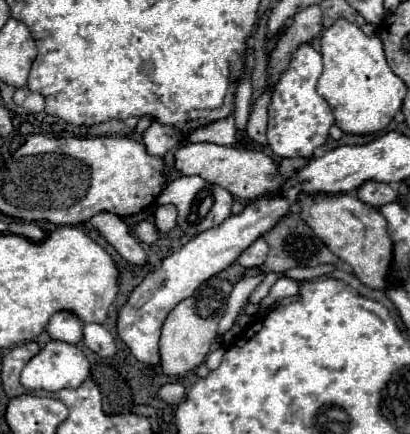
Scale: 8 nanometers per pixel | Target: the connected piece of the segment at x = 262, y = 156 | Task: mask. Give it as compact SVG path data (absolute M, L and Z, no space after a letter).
M187 144L179 146L175 152L175 170L179 170L183 176L201 176L205 182L219 184L221 188L229 190L235 198L251 202L259 196L273 194L285 178L277 172L277 164L271 156L257 150L245 150L245 148L233 148L233 146L219 146L219 144Z

